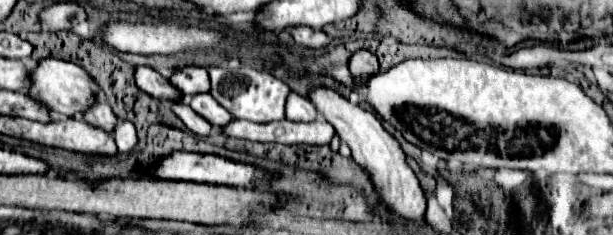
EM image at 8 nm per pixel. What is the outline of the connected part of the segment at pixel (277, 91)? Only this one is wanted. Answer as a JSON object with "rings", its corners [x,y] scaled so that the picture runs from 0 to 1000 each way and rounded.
{"rings":[[[343,285],[343,404],[385,506],[401,506],[414,523],[440,523],[463,506],[463,438],[473,396],[473,370],[440,319],[437,302],[418,302],[411,285],[388,285],[388,294],[362,294],[362,285]]]}

